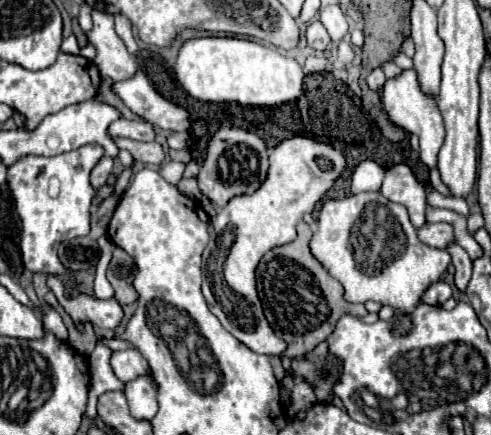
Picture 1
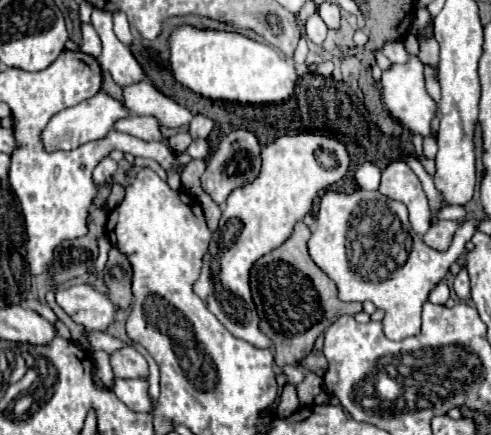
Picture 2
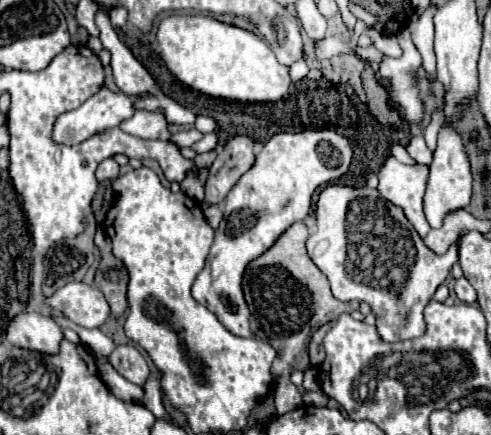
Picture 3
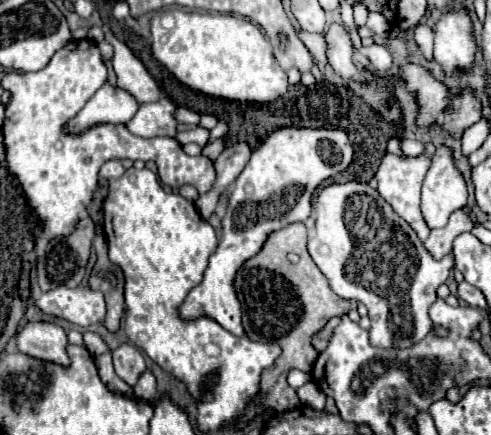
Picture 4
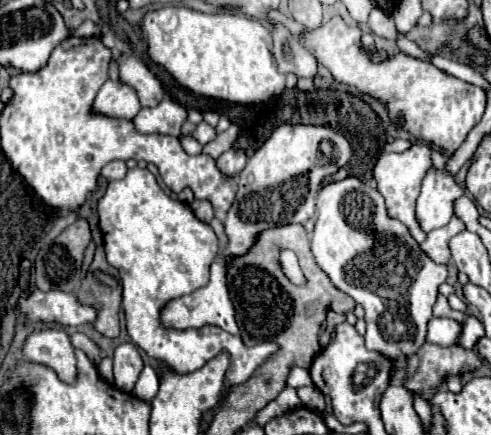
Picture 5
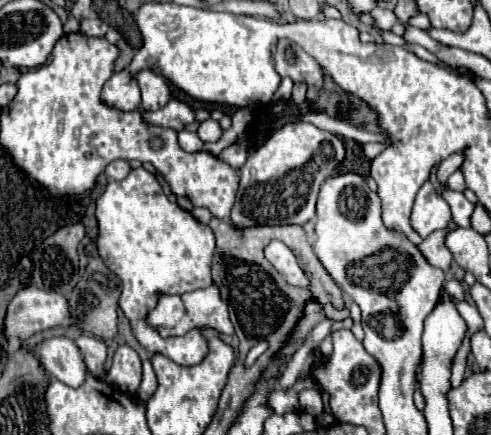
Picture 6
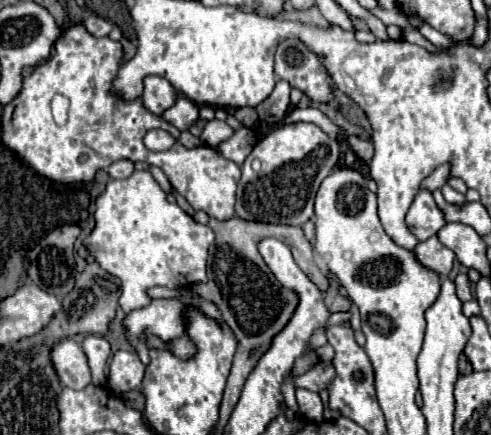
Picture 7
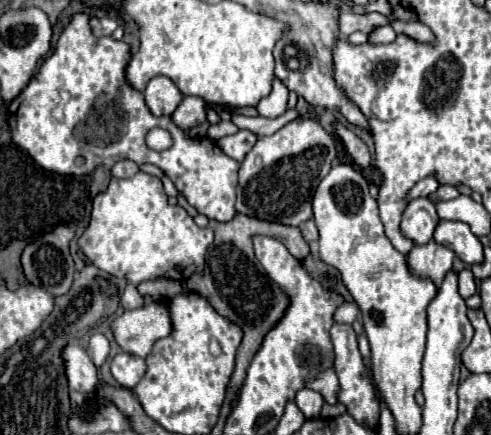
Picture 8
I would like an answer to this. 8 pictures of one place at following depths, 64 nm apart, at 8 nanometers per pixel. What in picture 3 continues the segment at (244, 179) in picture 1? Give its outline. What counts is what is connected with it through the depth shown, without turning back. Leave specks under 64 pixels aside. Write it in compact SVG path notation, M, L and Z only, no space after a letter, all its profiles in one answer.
M250 136L230 138L218 152L206 178L206 202L220 204L240 176L254 164L254 140Z

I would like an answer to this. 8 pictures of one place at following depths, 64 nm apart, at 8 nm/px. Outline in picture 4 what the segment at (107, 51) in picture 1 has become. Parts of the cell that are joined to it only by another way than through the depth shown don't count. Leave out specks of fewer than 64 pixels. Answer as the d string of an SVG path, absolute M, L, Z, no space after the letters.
M110 30L104 34L104 38L114 48L112 66L114 66L116 78L118 78L118 88L130 92L138 100L138 104L156 102L160 98L160 88L154 82L154 78L148 74L144 64Z

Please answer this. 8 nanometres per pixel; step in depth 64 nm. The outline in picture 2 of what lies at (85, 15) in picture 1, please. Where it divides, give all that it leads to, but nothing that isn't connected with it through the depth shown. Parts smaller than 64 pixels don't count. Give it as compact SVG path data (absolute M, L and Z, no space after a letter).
M91 23L81 24L83 42L80 50L93 57L98 57L101 50L101 42Z

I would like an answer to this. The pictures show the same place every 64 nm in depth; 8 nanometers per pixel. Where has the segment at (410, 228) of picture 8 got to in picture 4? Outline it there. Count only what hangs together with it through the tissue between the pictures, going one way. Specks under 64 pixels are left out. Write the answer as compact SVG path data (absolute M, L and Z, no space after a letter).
M446 144L436 148L432 166L422 186L422 214L428 228L444 228L448 216L466 206L468 188L464 174L456 168L452 148Z

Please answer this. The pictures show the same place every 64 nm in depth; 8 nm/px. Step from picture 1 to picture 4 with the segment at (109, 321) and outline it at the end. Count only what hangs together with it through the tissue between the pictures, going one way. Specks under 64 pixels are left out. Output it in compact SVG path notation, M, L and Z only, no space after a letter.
M76 286L76 288L54 288L50 292L44 292L40 300L36 300L42 312L60 316L76 326L92 326L104 320L106 316L106 304L104 296L98 290L92 290L88 286Z

